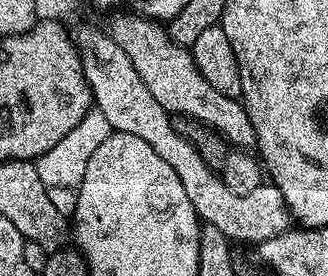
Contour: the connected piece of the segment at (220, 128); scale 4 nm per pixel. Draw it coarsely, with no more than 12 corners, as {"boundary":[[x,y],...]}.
{"boundary":[[119,18],[111,39],[168,114],[255,146],[242,101],[221,96],[160,23]]}

